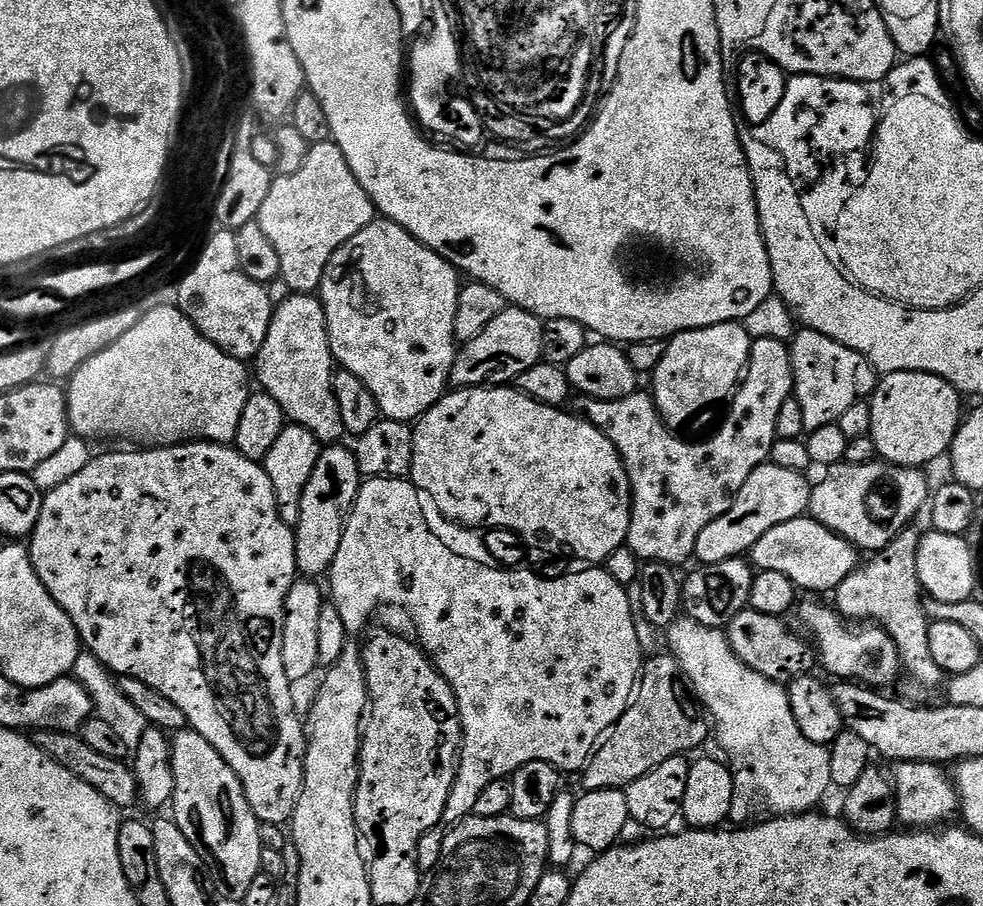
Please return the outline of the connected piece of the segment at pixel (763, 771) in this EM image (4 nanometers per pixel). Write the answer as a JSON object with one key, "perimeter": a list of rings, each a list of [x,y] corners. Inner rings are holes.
{"perimeter":[[[677,618],[666,629],[666,636],[671,655],[680,663],[691,691],[706,709],[714,725],[714,740],[716,736],[732,770],[734,798],[728,820],[736,826],[747,825],[759,808],[769,808],[769,813],[781,816],[813,811],[828,788],[833,787],[830,754],[825,745],[810,742],[798,730],[787,687],[762,678],[762,674],[742,663],[721,629],[702,626],[691,618]]]}

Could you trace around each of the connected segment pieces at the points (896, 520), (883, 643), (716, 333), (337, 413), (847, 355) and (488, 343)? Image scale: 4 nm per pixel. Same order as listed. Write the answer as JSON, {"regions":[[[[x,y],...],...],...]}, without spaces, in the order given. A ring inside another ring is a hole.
{"regions":[[[[877,458],[869,464],[841,462],[827,469],[824,481],[812,489],[808,512],[813,520],[846,538],[857,549],[875,554],[913,523],[930,500],[925,473],[918,468],[885,464]]],[[[804,604],[798,608],[800,620],[809,628],[811,639],[818,649],[818,660],[828,672],[844,682],[859,682],[873,690],[887,689],[887,684],[902,676],[900,651],[885,628],[871,622],[849,626],[835,607],[824,604]]],[[[740,322],[677,332],[667,341],[662,362],[650,374],[650,395],[669,428],[680,430],[687,420],[694,419],[719,400],[727,401],[735,393],[748,367],[752,342]]],[[[319,295],[288,296],[286,302],[275,305],[270,330],[264,333],[266,342],[262,342],[262,350],[254,361],[254,376],[260,379],[259,387],[282,406],[291,423],[310,430],[321,445],[339,445],[346,433],[342,426],[342,410],[338,410],[338,398],[334,394],[334,361]]],[[[801,327],[790,341],[792,350],[792,387],[798,406],[802,406],[802,422],[808,432],[818,426],[835,424],[850,410],[850,406],[865,403],[878,383],[878,373],[865,356]]],[[[505,307],[502,314],[498,314],[498,318],[494,318],[494,322],[490,322],[490,326],[486,326],[486,330],[482,330],[482,334],[478,334],[478,338],[474,338],[474,342],[463,345],[456,353],[456,361],[452,367],[451,383],[456,388],[479,388],[487,385],[495,378],[499,372],[504,372],[505,381],[515,382],[522,373],[530,370],[530,366],[541,363],[542,360],[542,334],[544,333],[544,321],[539,316],[530,314],[521,308]]]]}

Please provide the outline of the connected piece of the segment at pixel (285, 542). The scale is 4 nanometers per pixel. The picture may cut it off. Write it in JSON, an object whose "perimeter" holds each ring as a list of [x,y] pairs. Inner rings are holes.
{"perimeter":[[[187,442],[174,444],[172,447],[149,447],[147,450],[132,451],[136,452],[108,452],[105,456],[100,456],[100,454],[93,455],[92,461],[86,466],[86,470],[82,470],[76,477],[70,478],[70,482],[65,482],[63,486],[58,486],[58,490],[54,490],[45,495],[42,514],[38,518],[36,528],[30,537],[30,551],[32,553],[34,570],[38,574],[38,578],[42,578],[46,590],[50,590],[54,602],[58,602],[58,606],[62,606],[62,610],[66,610],[66,614],[74,622],[76,632],[80,636],[83,647],[97,656],[108,667],[109,672],[115,674],[117,677],[133,676],[134,678],[138,678],[138,682],[146,682],[146,686],[154,686],[154,690],[166,694],[166,698],[170,698],[170,702],[174,702],[174,706],[178,706],[178,710],[182,710],[182,714],[186,714],[188,728],[191,731],[197,732],[202,738],[206,738],[206,742],[210,742],[210,746],[214,746],[214,750],[218,750],[220,757],[232,767],[234,774],[240,780],[241,786],[244,787],[244,793],[250,802],[250,810],[254,810],[257,820],[261,824],[287,825],[294,814],[298,798],[301,792],[304,791],[304,752],[308,749],[306,728],[302,723],[301,713],[296,711],[294,698],[292,697],[294,684],[293,681],[286,678],[286,670],[282,670],[284,603],[286,602],[286,594],[298,579],[296,534],[293,525],[282,522],[282,518],[278,514],[276,499],[274,498],[274,486],[270,486],[270,478],[264,473],[263,467],[257,461],[246,458],[241,452],[236,451],[235,447],[229,446],[228,444],[209,442]]]}

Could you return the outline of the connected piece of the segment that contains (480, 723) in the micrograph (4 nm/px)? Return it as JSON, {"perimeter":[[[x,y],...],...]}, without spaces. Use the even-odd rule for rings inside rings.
{"perimeter":[[[377,476],[368,478],[360,485],[360,492],[352,506],[352,511],[345,522],[341,545],[334,555],[332,567],[327,573],[326,580],[332,587],[330,602],[342,614],[342,622],[346,622],[346,630],[349,634],[360,632],[368,624],[368,619],[379,610],[383,604],[397,604],[408,612],[416,612],[415,639],[424,649],[432,665],[446,678],[446,682],[454,690],[456,701],[460,707],[460,725],[464,727],[464,739],[460,745],[460,759],[456,766],[454,786],[450,790],[450,798],[446,802],[443,823],[451,826],[471,816],[474,810],[474,802],[478,802],[478,794],[490,786],[490,782],[511,777],[526,762],[541,760],[550,762],[561,773],[579,773],[584,765],[592,758],[601,740],[612,731],[612,727],[622,718],[622,714],[628,709],[632,697],[638,687],[640,673],[642,671],[642,655],[640,656],[640,644],[642,638],[636,633],[636,623],[630,610],[630,602],[625,585],[614,582],[610,574],[603,569],[592,566],[585,567],[585,572],[572,572],[569,576],[560,576],[557,580],[547,580],[548,576],[548,548],[550,542],[547,539],[534,539],[527,537],[519,528],[513,528],[506,524],[469,523],[460,520],[460,517],[450,516],[441,508],[439,500],[424,488],[418,480],[408,478],[393,478],[391,476]],[[496,532],[508,532],[508,536],[516,536],[516,544],[520,544],[520,560],[516,564],[504,564],[504,560],[492,556],[492,547],[488,545],[488,539]]]}

